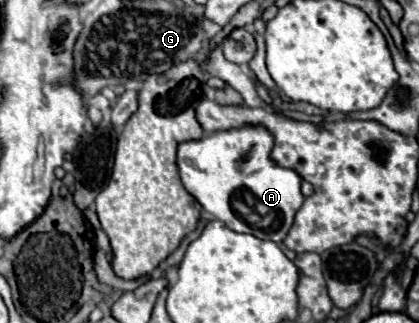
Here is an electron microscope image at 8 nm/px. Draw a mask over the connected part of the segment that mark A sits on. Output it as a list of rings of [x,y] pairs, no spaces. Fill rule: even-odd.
[[[244,127],[244,129],[230,129],[212,133],[198,141],[186,141],[178,147],[178,171],[186,191],[216,219],[224,221],[236,233],[248,233],[258,239],[268,239],[274,243],[282,243],[288,235],[294,215],[300,209],[304,197],[300,193],[302,177],[292,171],[278,167],[270,159],[272,149],[272,135],[264,127]]]

